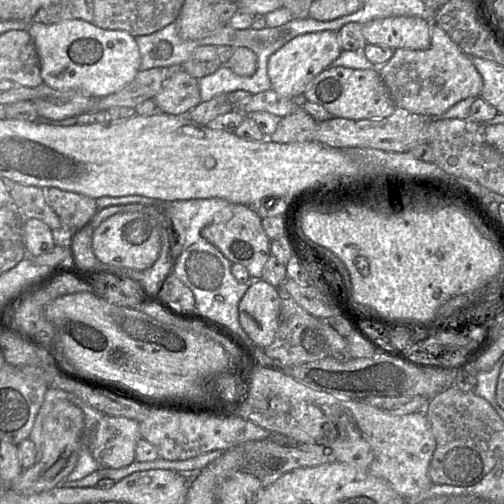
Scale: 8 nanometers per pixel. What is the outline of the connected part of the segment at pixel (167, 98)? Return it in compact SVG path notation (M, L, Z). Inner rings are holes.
M181 68L163 82L153 99L158 112L188 113L201 102L198 79Z

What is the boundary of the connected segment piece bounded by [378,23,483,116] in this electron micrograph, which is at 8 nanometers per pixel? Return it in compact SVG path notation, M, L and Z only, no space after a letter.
M431 23L430 36L428 49L395 49L393 56L378 69L397 108L424 116L441 116L457 102L480 96L483 78L471 57L436 23Z

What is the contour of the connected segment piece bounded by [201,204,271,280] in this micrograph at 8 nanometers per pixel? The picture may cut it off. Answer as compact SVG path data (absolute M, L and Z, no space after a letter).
M232 205L232 217L225 222L211 223L205 226L201 235L213 244L232 263L239 263L246 267L251 280L262 279L262 271L270 253L270 239L266 235L262 218L255 207L247 205Z

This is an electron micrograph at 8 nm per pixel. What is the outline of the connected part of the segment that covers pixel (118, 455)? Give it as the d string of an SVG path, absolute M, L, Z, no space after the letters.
M104 415L96 428L92 456L102 468L126 467L135 461L139 439L139 422L126 417Z

